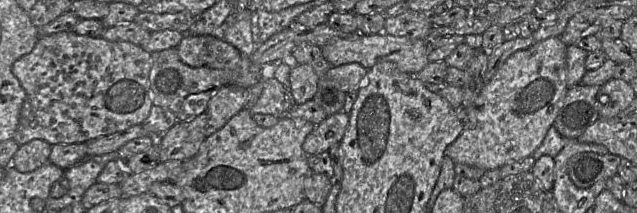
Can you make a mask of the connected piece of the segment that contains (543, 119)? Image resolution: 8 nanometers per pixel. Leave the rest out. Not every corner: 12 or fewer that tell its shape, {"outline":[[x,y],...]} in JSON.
{"outline":[[561,37],[513,53],[445,155],[483,169],[532,156],[563,105]]}

